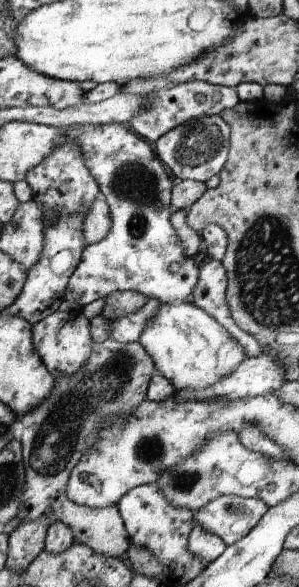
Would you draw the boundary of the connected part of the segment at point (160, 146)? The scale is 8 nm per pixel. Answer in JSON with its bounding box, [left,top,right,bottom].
[155,116,230,183]

